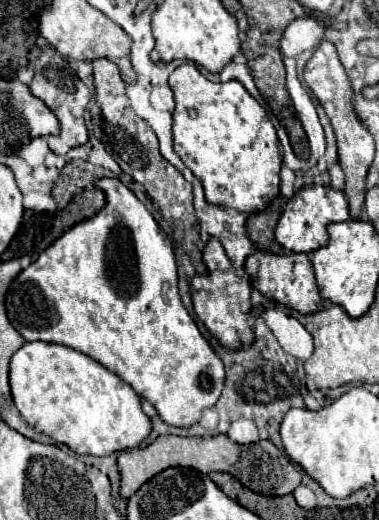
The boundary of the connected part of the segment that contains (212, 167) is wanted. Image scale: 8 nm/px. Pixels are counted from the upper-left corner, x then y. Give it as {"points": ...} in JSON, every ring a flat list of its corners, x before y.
{"points":[[183,63,171,73,169,85,175,95,175,153,203,183,205,199,241,213,263,211,279,195,281,169,279,139,265,109,239,81,213,83,191,63]]}

